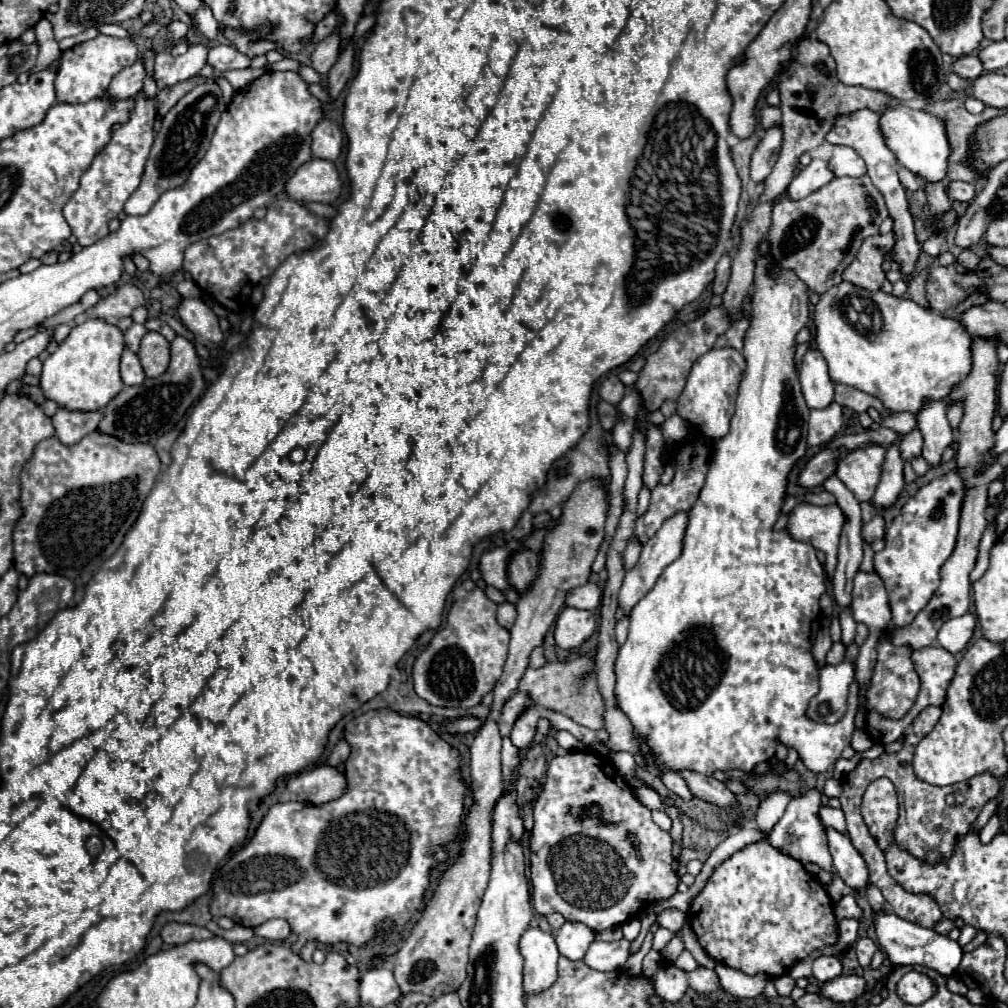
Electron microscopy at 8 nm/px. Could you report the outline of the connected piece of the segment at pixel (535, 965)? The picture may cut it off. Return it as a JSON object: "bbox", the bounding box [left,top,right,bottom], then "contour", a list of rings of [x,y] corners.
{"bbox":[520,927,558,995],"contour":[[[530,927],[520,939],[520,953],[524,955],[524,991],[526,995],[548,989],[556,981],[558,945],[554,935],[540,927]]]}

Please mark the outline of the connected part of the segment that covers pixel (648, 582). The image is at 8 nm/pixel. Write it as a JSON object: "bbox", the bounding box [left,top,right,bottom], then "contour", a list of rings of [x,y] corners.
{"bbox":[618,511,690,615],"contour":[[[680,511],[680,513],[672,515],[670,519],[666,519],[666,521],[662,523],[662,527],[658,529],[658,533],[642,547],[642,553],[640,553],[638,563],[636,563],[630,571],[626,571],[622,589],[620,589],[620,593],[618,593],[618,603],[620,603],[620,607],[624,609],[626,615],[628,615],[628,613],[632,611],[632,607],[654,587],[654,583],[656,583],[656,579],[660,577],[660,573],[662,573],[672,561],[676,561],[676,559],[680,557],[688,517],[690,517],[688,511]]]}

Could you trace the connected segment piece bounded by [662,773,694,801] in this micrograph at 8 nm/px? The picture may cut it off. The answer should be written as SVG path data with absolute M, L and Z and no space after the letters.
M662 773L662 781L664 781L664 785L666 785L674 795L682 797L684 801L690 801L690 799L694 797L694 795L690 793L686 781L684 781L678 773Z

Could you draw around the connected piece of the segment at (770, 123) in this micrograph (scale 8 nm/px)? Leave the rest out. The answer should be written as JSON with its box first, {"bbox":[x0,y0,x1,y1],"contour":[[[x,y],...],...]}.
{"bbox":[760,107,782,129],"contour":[[[764,107],[760,111],[760,125],[764,129],[772,129],[772,127],[778,127],[780,121],[782,121],[782,115],[780,115],[780,109],[778,107]]]}

